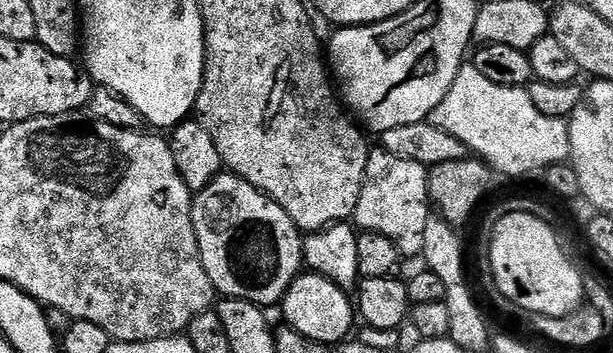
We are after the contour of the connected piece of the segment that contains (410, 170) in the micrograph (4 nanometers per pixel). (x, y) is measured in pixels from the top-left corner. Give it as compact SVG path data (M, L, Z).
M383 148L373 149L368 155L364 191L354 215L355 225L373 234L423 236L430 217L428 172L429 167L414 160L406 160Z

